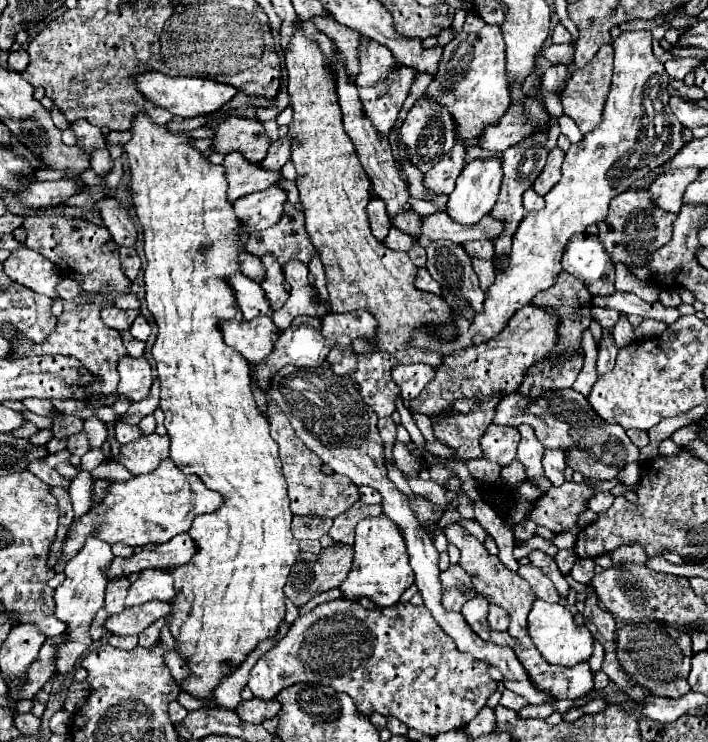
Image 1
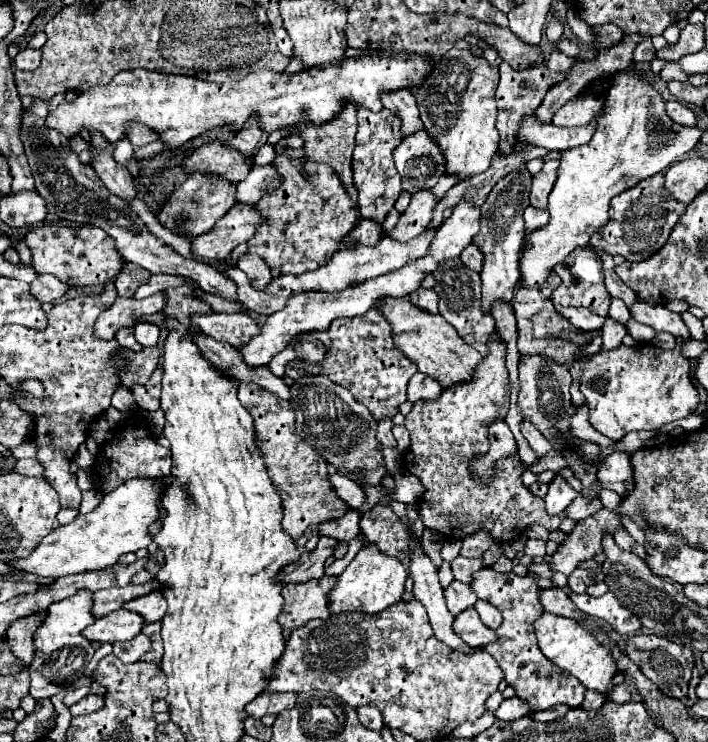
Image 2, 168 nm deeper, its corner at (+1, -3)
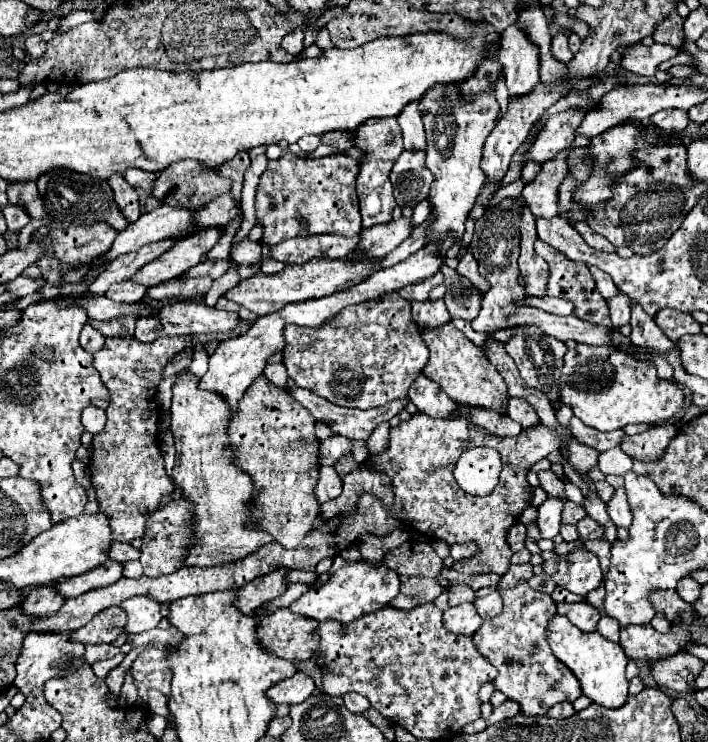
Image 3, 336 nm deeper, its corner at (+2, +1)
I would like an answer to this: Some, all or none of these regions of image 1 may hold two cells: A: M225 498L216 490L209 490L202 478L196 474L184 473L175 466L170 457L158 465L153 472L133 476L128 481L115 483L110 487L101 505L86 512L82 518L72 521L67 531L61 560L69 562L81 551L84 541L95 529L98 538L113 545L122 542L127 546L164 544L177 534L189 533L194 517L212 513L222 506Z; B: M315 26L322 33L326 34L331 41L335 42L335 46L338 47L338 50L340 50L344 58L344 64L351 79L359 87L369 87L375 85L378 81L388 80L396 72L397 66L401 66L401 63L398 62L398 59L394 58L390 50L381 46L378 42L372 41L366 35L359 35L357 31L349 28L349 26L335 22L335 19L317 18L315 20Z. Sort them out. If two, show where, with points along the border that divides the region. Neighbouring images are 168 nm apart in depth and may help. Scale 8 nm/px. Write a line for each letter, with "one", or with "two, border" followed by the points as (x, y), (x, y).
A: one
B: two, border (360, 35), (357, 44), (358, 71), (354, 79)

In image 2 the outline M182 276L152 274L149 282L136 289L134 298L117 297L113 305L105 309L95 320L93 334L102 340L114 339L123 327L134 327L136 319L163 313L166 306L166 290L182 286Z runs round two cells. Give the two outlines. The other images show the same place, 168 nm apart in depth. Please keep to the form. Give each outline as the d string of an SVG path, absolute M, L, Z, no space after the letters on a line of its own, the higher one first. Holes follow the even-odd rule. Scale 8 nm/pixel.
M152 274L149 282L141 285L141 288L136 289L135 299L143 299L168 289L175 289L182 286L184 280L182 276L167 275L167 274Z
M166 290L143 299L117 297L95 320L93 334L105 341L114 339L123 327L134 327L139 317L163 313L166 298Z

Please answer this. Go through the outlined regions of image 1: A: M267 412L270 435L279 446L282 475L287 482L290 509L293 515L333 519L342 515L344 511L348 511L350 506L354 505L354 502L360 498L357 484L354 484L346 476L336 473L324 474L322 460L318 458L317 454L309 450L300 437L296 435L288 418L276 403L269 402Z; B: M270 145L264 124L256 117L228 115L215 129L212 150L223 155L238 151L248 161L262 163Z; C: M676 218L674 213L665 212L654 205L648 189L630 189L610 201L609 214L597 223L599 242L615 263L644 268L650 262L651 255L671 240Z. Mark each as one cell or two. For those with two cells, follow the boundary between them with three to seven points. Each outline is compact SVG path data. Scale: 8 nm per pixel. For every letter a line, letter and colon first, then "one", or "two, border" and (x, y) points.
A: one
B: one
C: one

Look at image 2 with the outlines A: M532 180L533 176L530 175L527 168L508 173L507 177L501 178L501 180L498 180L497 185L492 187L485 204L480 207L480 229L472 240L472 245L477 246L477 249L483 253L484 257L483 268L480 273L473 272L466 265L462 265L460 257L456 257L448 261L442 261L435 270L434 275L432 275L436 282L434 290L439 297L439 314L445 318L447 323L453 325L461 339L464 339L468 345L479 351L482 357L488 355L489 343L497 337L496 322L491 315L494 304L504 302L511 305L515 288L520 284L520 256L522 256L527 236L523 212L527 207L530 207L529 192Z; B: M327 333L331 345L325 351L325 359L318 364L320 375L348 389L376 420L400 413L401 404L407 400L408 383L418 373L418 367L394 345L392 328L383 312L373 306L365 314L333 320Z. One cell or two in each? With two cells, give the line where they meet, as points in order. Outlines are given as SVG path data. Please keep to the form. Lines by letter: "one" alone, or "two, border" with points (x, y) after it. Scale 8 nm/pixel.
A: two, border (480, 273), (480, 307), (490, 315)
B: one

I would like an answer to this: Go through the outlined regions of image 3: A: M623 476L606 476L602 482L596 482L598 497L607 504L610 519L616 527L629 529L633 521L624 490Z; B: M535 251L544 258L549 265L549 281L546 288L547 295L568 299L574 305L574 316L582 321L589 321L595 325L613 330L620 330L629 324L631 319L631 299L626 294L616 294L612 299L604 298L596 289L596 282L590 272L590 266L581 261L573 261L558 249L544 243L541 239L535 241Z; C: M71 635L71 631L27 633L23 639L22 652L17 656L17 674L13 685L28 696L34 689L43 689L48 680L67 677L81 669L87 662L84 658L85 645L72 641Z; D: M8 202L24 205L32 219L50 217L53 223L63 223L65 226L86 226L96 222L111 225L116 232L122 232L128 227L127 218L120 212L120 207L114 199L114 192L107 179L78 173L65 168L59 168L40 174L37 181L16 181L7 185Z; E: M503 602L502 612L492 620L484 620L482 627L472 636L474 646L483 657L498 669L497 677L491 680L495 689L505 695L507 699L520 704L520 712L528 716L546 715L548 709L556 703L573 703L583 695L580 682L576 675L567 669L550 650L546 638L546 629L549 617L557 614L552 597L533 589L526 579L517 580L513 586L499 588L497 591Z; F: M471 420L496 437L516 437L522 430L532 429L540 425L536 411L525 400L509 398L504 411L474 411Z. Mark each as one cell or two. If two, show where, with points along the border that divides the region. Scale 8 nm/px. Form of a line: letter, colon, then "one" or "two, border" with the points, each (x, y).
A: two, border (604, 480), (614, 490), (607, 504)
B: two, border (607, 299), (608, 316), (611, 320), (612, 328)
C: one
D: two, border (35, 181), (43, 208), (48, 216)
E: one
F: two, border (504, 411), (513, 419), (522, 429)

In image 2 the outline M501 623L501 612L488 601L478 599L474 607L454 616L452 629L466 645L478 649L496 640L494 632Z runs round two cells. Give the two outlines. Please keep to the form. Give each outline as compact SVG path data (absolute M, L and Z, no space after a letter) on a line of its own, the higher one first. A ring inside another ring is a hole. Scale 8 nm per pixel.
M478 599L475 602L474 609L476 609L477 614L479 614L480 621L483 621L483 624L489 627L493 632L501 625L501 612L488 601Z
M469 607L454 616L452 629L471 648L482 648L496 640L496 634L480 621L474 607Z

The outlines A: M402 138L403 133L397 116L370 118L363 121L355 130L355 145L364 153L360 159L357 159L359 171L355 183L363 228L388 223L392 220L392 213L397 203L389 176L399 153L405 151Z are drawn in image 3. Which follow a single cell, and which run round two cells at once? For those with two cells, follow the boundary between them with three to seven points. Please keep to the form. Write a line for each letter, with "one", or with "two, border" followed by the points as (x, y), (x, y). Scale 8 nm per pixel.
A: one

